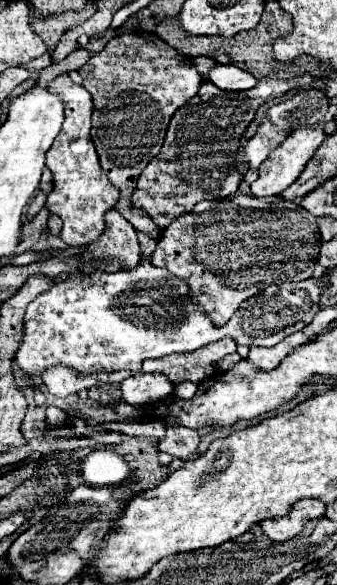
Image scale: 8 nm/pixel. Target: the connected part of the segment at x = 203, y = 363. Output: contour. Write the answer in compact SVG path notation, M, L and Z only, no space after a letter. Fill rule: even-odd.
M221 339L219 343L209 343L191 355L167 355L161 359L147 359L143 363L145 373L163 373L173 385L183 381L201 383L215 373L215 361L235 353L237 345L231 339Z

